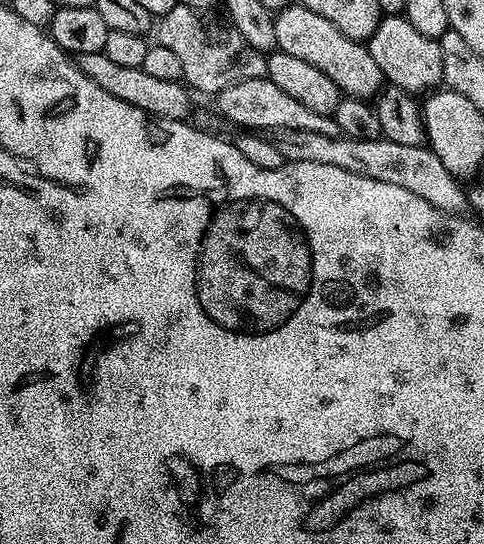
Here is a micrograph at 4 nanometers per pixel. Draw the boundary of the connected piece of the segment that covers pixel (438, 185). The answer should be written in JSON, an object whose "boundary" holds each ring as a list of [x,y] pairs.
{"boundary":[[[278,127],[275,131],[277,148],[290,163],[299,161],[319,161],[325,165],[339,165],[353,173],[371,177],[377,181],[387,181],[391,185],[400,185],[402,189],[411,189],[411,193],[419,193],[432,207],[440,211],[461,213],[468,208],[468,196],[456,177],[453,177],[439,157],[427,145],[395,145],[395,141],[387,138],[379,139],[347,139],[341,133],[311,133],[303,129],[287,129]]]}

